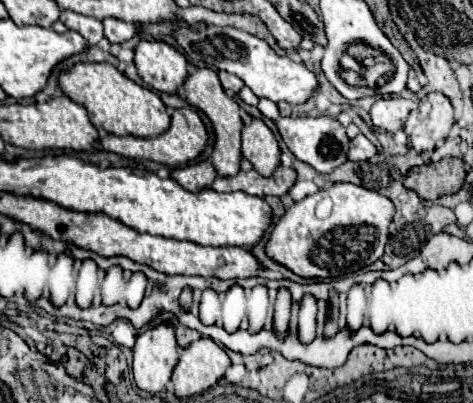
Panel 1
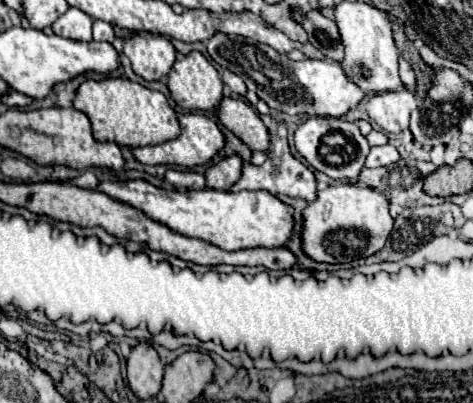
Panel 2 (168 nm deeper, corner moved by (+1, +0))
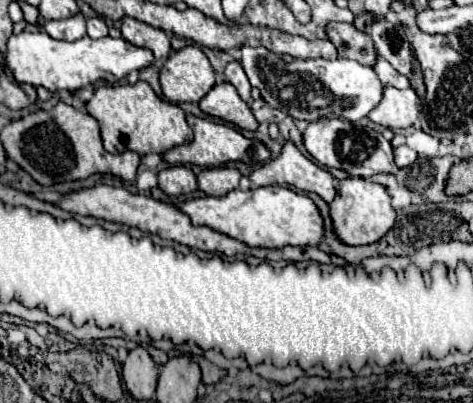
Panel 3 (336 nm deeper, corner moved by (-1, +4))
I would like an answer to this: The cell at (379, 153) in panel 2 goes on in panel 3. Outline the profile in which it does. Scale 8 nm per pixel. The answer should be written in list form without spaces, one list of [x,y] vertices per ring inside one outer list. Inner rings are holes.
[[[408,146],[394,148],[394,162],[398,168],[410,166],[410,164],[414,164],[414,160],[416,160],[416,152],[412,148],[408,148]]]

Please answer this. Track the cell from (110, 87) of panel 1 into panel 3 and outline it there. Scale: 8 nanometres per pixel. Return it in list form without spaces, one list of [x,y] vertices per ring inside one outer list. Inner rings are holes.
[[[148,82],[136,84],[100,84],[86,104],[86,112],[94,116],[100,124],[100,134],[104,148],[112,154],[134,150],[142,154],[162,154],[178,144],[192,140],[192,128],[186,124],[184,110],[168,100],[156,96]]]

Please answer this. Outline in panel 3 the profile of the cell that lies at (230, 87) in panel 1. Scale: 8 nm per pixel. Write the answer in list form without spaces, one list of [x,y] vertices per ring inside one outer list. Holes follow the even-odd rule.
[[[236,60],[230,62],[230,64],[226,66],[224,76],[226,76],[226,80],[228,80],[236,90],[238,90],[240,98],[248,102],[248,100],[250,100],[250,82],[248,82],[248,78],[246,78],[242,66],[240,66]]]

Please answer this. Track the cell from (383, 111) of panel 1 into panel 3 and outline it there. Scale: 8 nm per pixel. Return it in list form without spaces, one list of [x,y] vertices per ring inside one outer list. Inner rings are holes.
[[[384,86],[380,104],[368,114],[368,118],[376,124],[382,124],[390,130],[410,128],[418,120],[418,96],[414,88],[398,90],[394,86]]]

